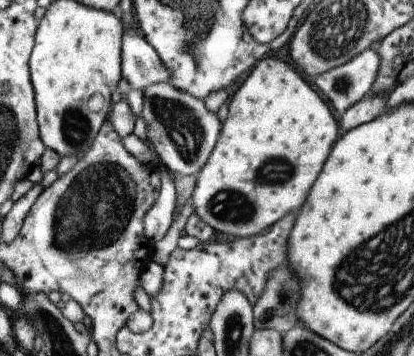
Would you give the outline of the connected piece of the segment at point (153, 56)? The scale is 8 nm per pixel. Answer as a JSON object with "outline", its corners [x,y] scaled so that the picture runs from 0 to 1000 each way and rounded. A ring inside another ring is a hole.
{"outline":[[[331,73],[297,107],[297,213],[321,253],[355,253],[374,236],[408,236],[418,225],[413,191]]]}

